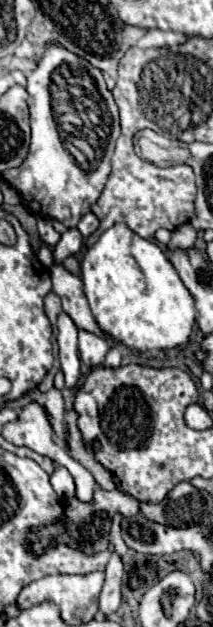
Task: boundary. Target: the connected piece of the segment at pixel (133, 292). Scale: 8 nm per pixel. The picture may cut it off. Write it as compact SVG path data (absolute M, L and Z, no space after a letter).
M114 224L86 250L82 282L98 326L130 352L166 350L188 342L196 322L194 296L158 244L144 240L126 224Z

